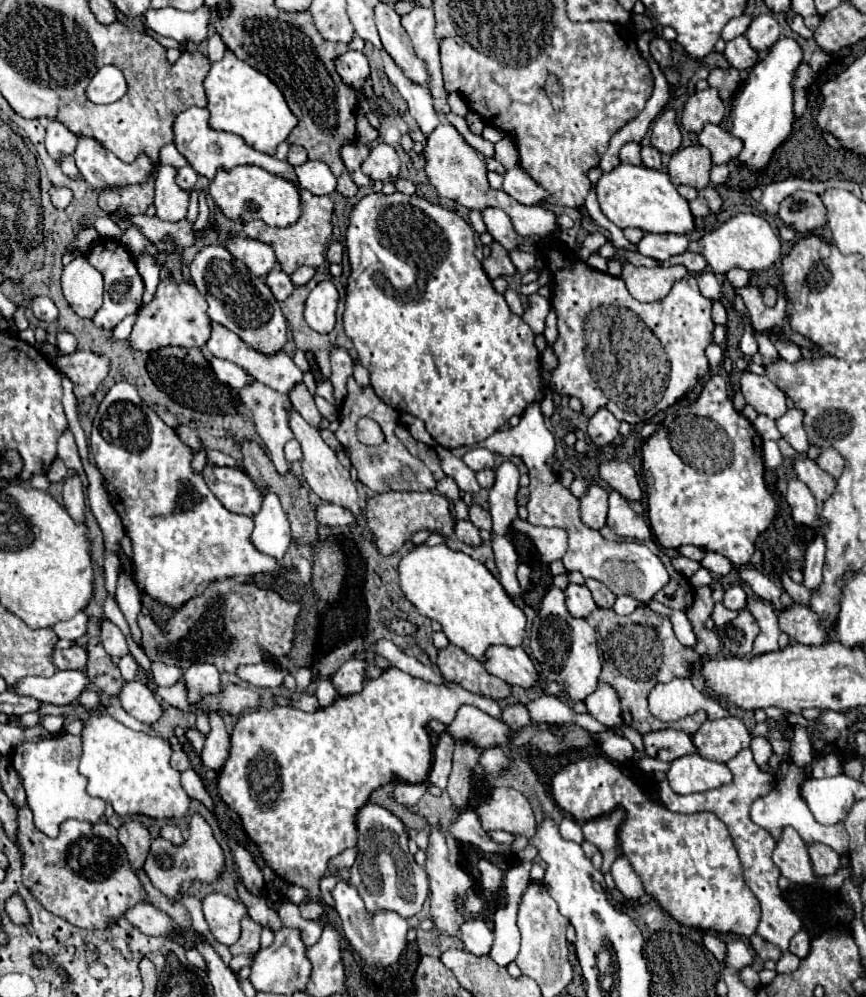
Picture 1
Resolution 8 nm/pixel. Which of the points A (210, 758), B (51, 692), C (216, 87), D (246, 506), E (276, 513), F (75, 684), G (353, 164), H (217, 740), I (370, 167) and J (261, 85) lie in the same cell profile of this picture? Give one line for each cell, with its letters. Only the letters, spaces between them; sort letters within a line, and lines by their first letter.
A H
B F
C J
D
E
G
I

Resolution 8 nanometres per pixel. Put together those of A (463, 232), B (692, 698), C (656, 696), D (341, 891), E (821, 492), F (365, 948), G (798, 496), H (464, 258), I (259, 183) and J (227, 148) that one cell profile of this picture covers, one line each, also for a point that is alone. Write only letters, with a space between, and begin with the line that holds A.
A H
B C
D F
E
G
I
J

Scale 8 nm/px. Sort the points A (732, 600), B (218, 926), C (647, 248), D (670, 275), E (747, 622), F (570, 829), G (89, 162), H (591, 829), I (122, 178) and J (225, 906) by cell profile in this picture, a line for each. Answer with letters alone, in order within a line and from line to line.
A
B J
C
D
E
F
G I
H

